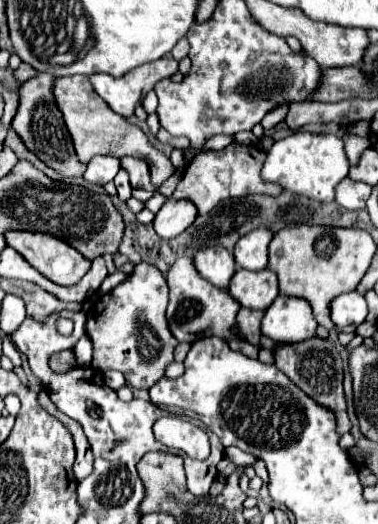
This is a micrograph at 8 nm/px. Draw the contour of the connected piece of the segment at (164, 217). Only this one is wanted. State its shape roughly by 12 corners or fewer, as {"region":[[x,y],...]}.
{"region":[[166,200],[154,218],[160,238],[176,238],[198,218],[190,200]]}

